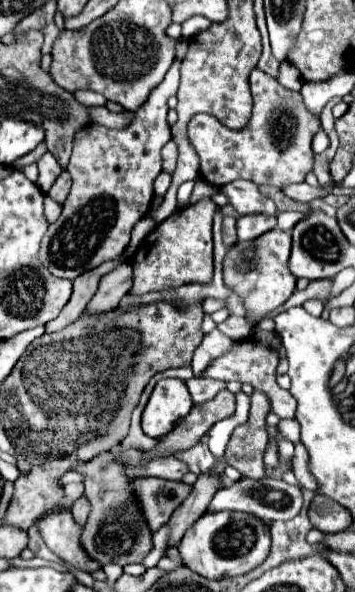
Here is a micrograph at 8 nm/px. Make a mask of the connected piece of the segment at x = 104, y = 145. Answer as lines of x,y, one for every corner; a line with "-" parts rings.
174,59
164,81
150,93
146,105
136,111
134,125
118,131
90,123
74,137
72,157
66,171
72,175
72,189
62,205
62,215
48,227
40,257
56,277
76,279
102,261
118,257
130,241
134,225
150,213
152,183
162,171
160,149
172,139
166,121
166,101
176,95
182,59

